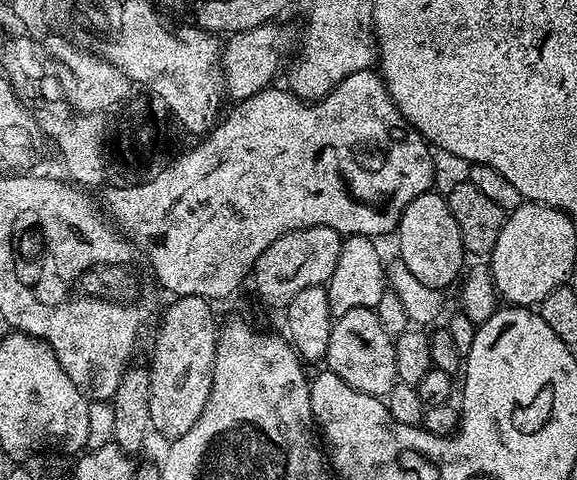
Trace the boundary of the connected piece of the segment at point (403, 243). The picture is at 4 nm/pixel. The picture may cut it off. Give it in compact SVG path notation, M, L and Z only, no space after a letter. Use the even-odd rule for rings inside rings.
M426 193L415 197L411 205L401 215L395 228L395 240L399 257L407 263L411 274L423 284L438 289L446 289L458 282L467 263L467 252L459 237L459 225L451 217L448 198L444 194ZM466 259L466 261L465 261Z

